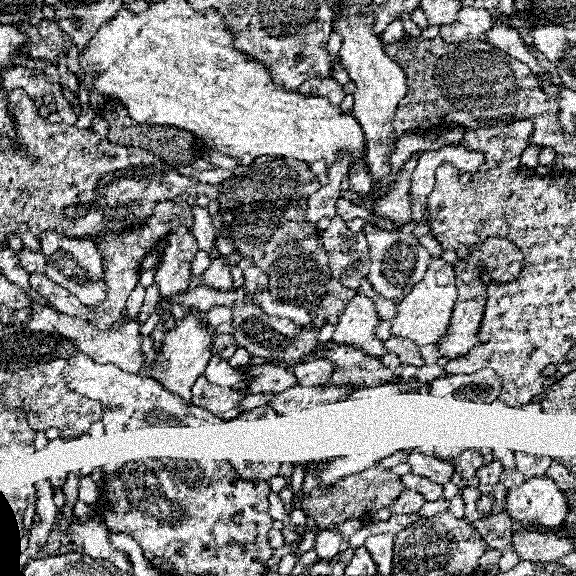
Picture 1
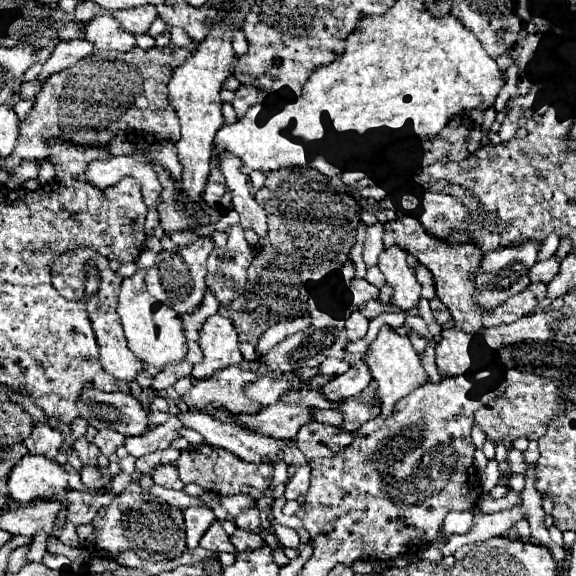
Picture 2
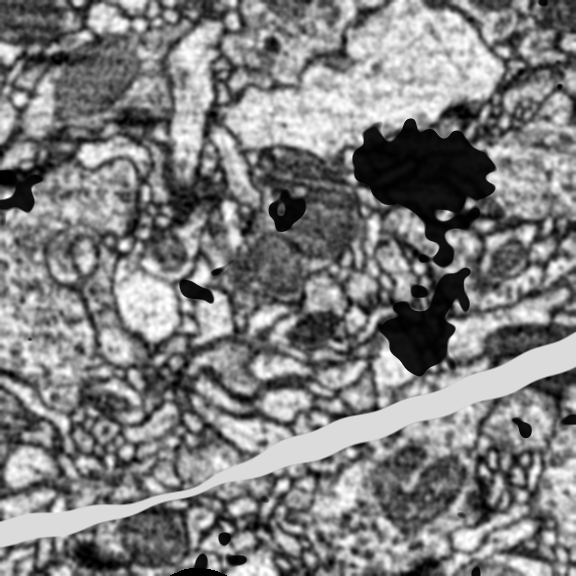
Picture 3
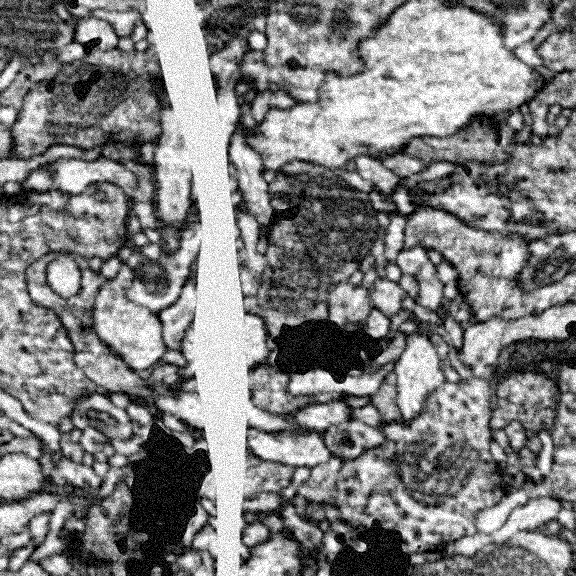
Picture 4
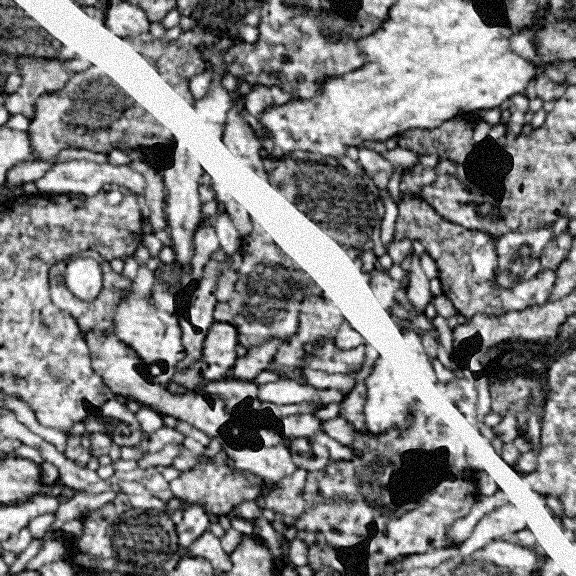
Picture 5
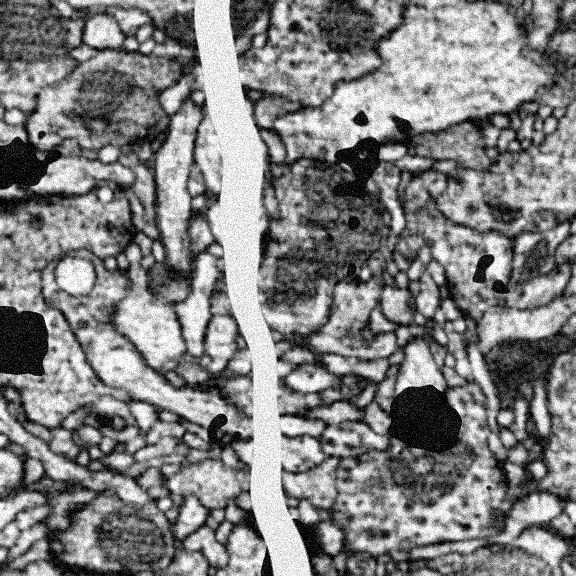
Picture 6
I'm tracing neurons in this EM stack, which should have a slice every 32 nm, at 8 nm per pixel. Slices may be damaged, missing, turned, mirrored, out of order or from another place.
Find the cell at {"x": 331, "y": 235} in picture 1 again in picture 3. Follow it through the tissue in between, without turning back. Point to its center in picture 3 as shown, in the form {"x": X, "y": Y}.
{"x": 220, "y": 242}

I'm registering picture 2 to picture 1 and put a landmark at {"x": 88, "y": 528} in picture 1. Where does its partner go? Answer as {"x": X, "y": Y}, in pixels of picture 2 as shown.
{"x": 488, "y": 513}

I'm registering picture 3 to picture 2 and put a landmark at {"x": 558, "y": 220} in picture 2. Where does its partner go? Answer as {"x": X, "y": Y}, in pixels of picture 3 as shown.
{"x": 554, "y": 205}

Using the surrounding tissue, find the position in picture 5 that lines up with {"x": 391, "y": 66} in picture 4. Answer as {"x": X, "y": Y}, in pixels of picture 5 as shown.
{"x": 387, "y": 62}

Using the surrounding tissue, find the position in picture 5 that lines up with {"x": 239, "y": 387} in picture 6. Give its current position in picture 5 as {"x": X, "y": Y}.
{"x": 239, "y": 393}

